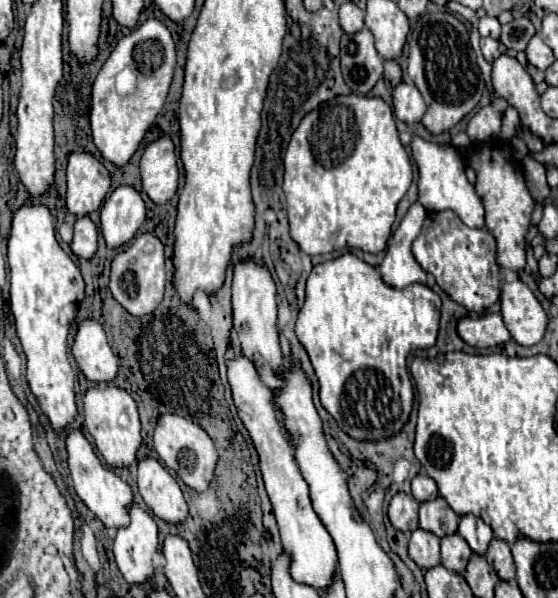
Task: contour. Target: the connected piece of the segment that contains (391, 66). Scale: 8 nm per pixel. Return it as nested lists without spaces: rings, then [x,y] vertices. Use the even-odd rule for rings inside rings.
[[[385,60],[385,82],[393,88],[401,82],[401,68],[397,60]]]

